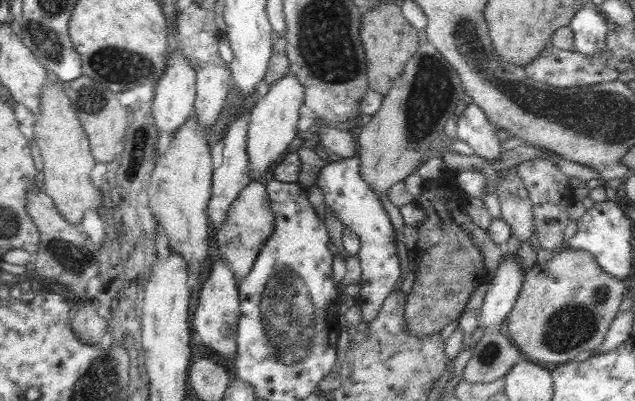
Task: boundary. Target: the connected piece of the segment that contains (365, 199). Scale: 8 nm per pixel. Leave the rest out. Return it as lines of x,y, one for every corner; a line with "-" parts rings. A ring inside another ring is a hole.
331,157
318,174
316,184
323,190
323,200
326,206
331,208
335,218
339,218
344,227
347,226
359,236
361,279
357,283
360,284
361,291
355,298
355,305
342,317
342,327
353,331
359,322
370,323
375,320
387,295
400,284
401,266
397,254
397,234
379,197
361,178
359,157

